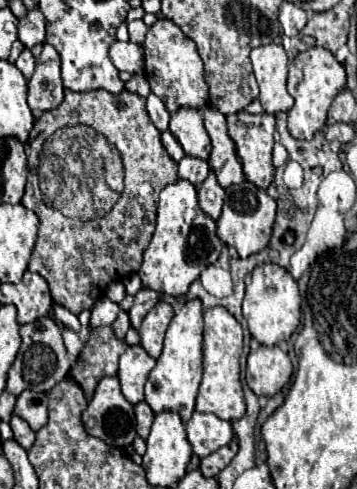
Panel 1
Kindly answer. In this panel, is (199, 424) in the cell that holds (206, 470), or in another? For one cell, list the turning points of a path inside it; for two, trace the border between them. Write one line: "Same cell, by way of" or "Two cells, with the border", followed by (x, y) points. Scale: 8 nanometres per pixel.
Two cells, with the border (201, 460), (204, 457), (208, 457), (208, 455), (215, 453), (216, 451), (218, 451), (218, 449), (224, 448), (226, 445), (229, 445), (235, 438)

